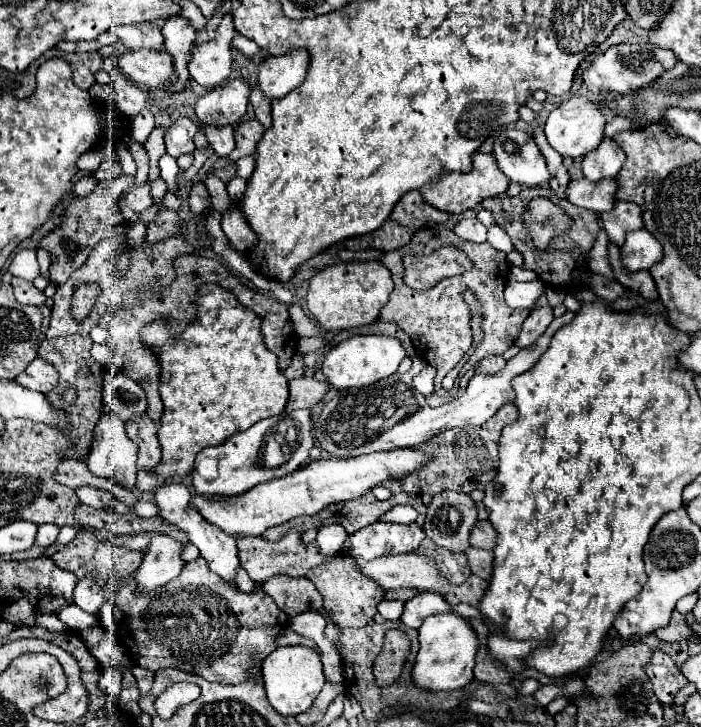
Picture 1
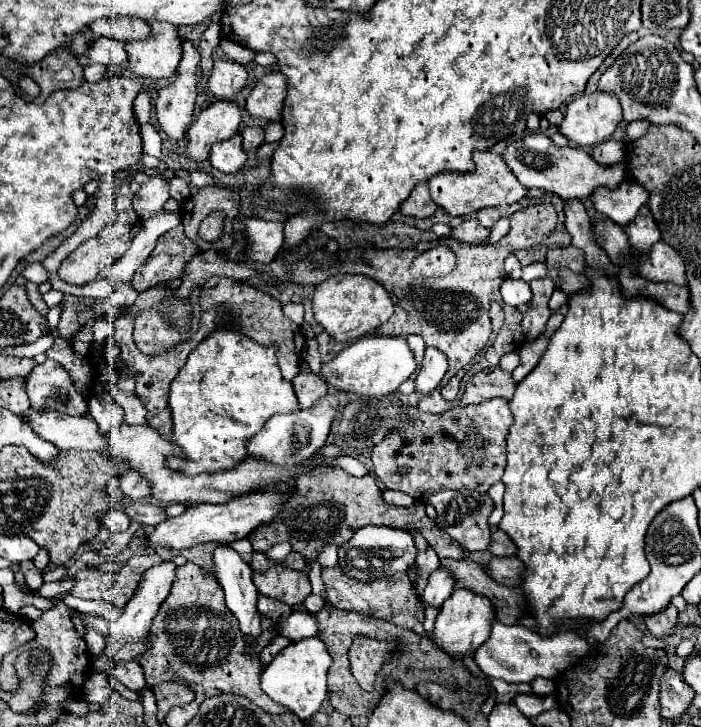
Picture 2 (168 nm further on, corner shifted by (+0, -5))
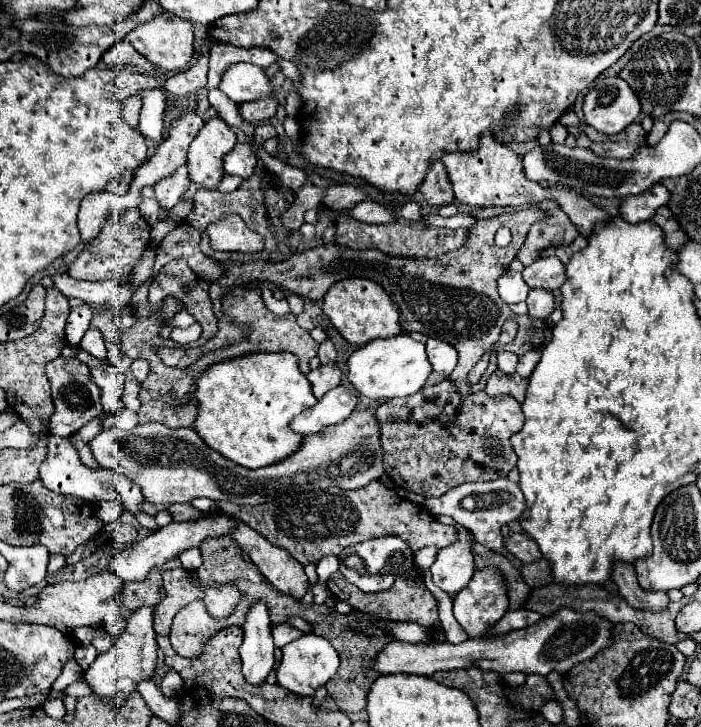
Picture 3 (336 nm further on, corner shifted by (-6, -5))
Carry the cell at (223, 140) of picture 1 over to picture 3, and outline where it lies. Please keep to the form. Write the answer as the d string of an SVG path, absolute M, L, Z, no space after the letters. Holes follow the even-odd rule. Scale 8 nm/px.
M238 143L226 157L224 157L224 169L228 175L236 175L242 179L248 179L254 173L258 159L250 145Z

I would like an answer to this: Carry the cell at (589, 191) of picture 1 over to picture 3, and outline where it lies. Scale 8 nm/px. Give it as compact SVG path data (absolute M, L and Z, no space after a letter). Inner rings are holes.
M658 183L650 191L644 191L634 197L626 197L620 207L620 215L628 223L648 221L648 219L652 219L652 215L656 213L658 207L668 203L668 199L670 199L670 191L666 191L666 187Z

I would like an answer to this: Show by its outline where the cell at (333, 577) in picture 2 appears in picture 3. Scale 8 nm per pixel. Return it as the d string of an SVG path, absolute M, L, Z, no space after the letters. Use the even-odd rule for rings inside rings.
M410 569L408 573L396 577L394 585L390 589L386 589L386 591L380 591L380 593L364 593L356 585L348 583L344 579L344 575L340 575L340 571L336 571L328 579L328 589L336 599L348 601L356 611L362 611L362 613L368 613L368 615L374 615L374 617L382 617L382 619L390 619L390 621L412 621L412 623L420 623L420 625L424 625L428 629L440 625L438 601L430 593L430 589L424 585L422 573L418 569Z

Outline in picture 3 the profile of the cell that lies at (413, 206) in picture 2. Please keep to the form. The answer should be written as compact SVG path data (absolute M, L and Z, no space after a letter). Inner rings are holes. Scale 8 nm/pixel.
M436 161L430 165L426 179L420 185L420 191L424 193L426 201L434 207L442 207L454 201L452 183L448 183L448 173L444 171L442 161Z

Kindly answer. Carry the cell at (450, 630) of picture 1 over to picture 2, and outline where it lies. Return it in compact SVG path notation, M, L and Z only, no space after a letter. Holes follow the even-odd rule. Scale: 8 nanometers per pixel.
M458 589L450 595L450 599L446 599L446 603L442 603L440 613L436 617L436 623L434 623L434 629L430 633L430 639L434 645L438 645L438 649L442 653L446 653L454 661L458 661L466 655L470 655L470 657L474 655L478 645L482 645L490 637L492 623L494 623L492 603L488 599L472 593L472 591Z

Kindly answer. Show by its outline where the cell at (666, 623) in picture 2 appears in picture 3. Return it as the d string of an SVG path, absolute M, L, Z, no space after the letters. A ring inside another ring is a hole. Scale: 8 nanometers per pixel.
M616 561L612 569L612 581L616 583L620 595L636 609L660 611L668 605L668 595L662 591L644 591L636 581L636 571L632 563Z

